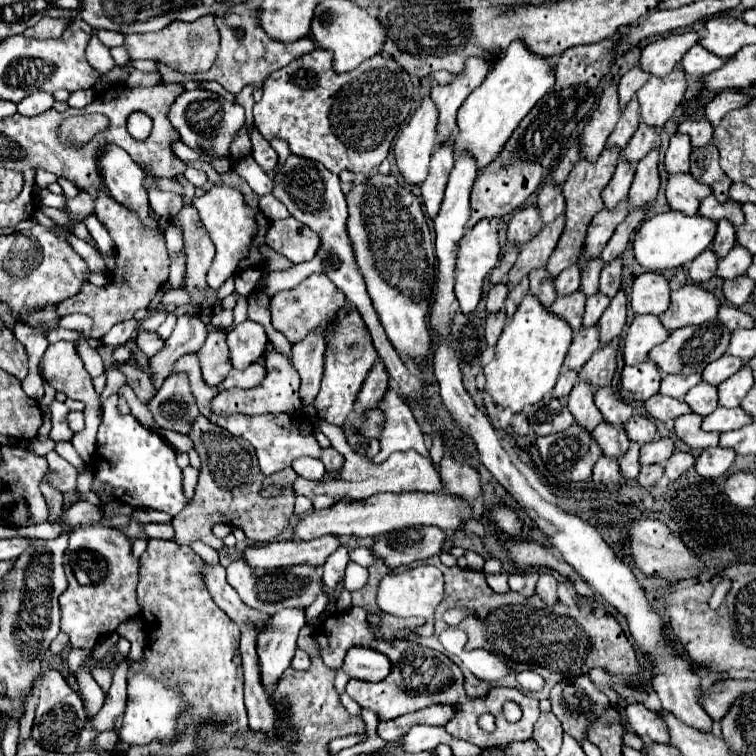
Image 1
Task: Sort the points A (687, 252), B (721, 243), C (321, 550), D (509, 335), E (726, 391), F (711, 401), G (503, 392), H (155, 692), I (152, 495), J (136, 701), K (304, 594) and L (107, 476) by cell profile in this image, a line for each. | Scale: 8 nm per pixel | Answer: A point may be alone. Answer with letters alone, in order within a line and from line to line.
A
B
C
D G
E
F
H J
I L
K

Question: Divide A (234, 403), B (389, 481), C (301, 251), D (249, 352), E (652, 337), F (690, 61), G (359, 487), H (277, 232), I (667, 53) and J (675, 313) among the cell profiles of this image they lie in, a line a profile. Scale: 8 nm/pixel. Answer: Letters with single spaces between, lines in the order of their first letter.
A
B G
C H
D
E
F
I
J

